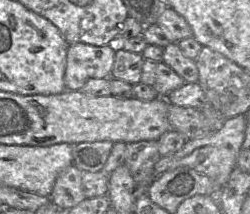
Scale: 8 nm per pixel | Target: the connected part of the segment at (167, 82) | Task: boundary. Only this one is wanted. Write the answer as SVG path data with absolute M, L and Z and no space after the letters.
M144 60L141 83L153 87L160 97L166 97L186 82L163 61Z

